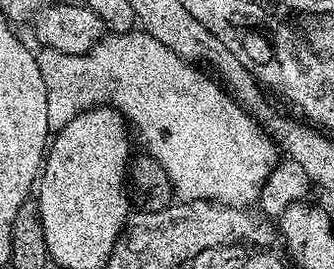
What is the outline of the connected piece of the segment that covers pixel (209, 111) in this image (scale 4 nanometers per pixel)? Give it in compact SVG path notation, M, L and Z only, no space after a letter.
M144 32L112 33L102 37L84 54L67 55L43 48L35 54L35 59L41 68L41 80L45 80L49 131L57 132L65 128L83 110L110 106L127 119L138 145L140 142L146 153L155 158L165 172L169 172L176 199L184 202L217 202L220 206L244 208L258 203L265 180L269 180L269 174L281 158L276 143L214 77L206 78L199 71L202 69L177 56L160 40Z

